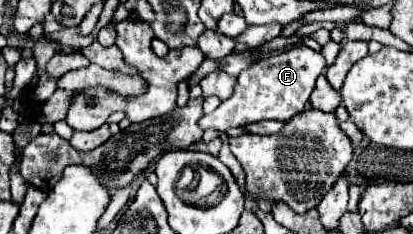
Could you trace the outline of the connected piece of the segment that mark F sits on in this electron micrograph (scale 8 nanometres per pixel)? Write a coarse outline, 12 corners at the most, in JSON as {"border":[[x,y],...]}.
{"border":[[304,44],[240,72],[234,94],[202,130],[300,114],[322,52]]}

